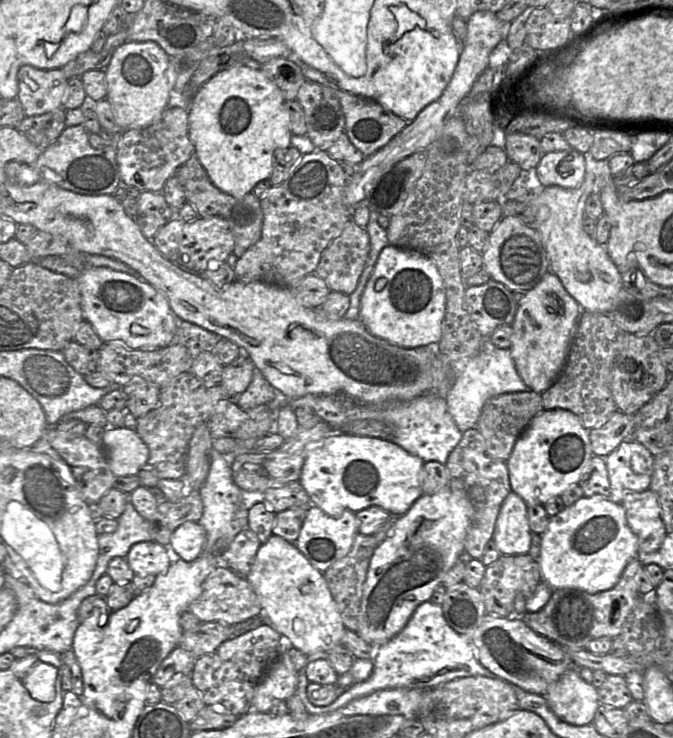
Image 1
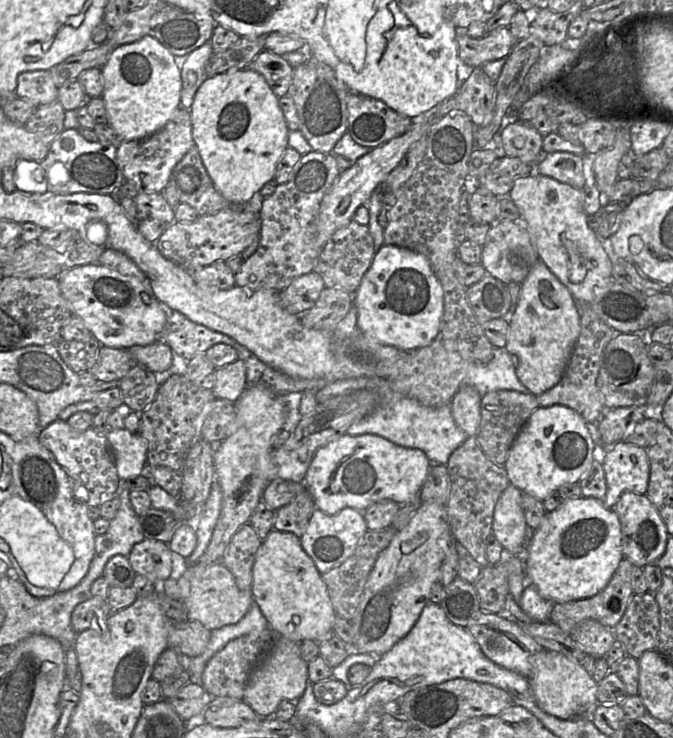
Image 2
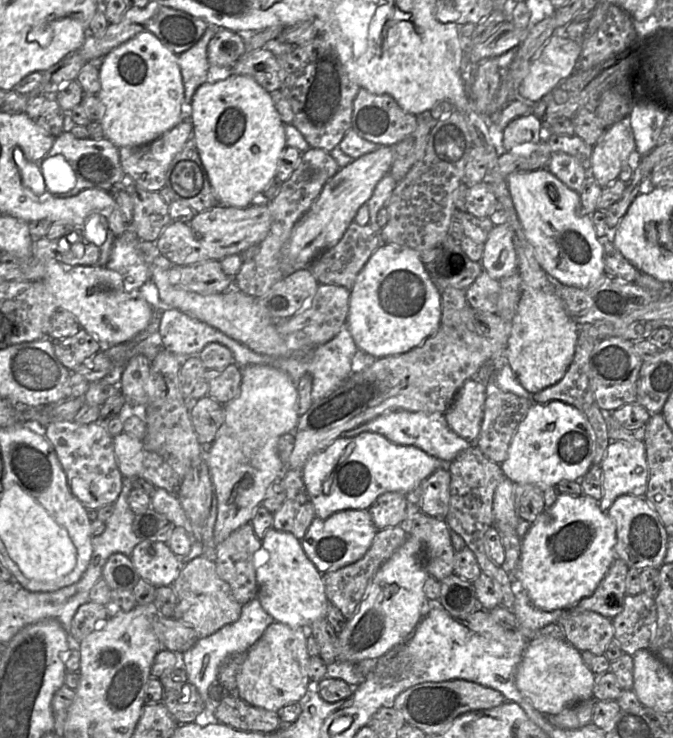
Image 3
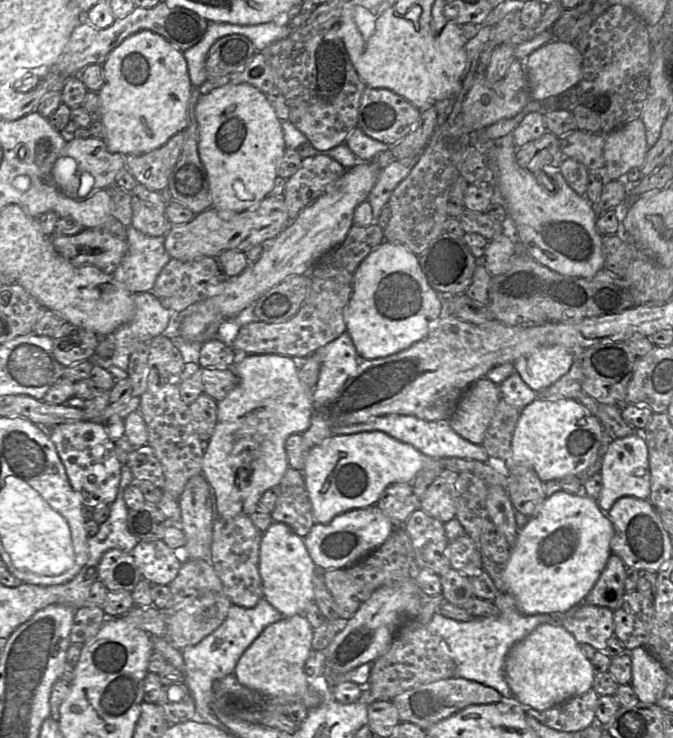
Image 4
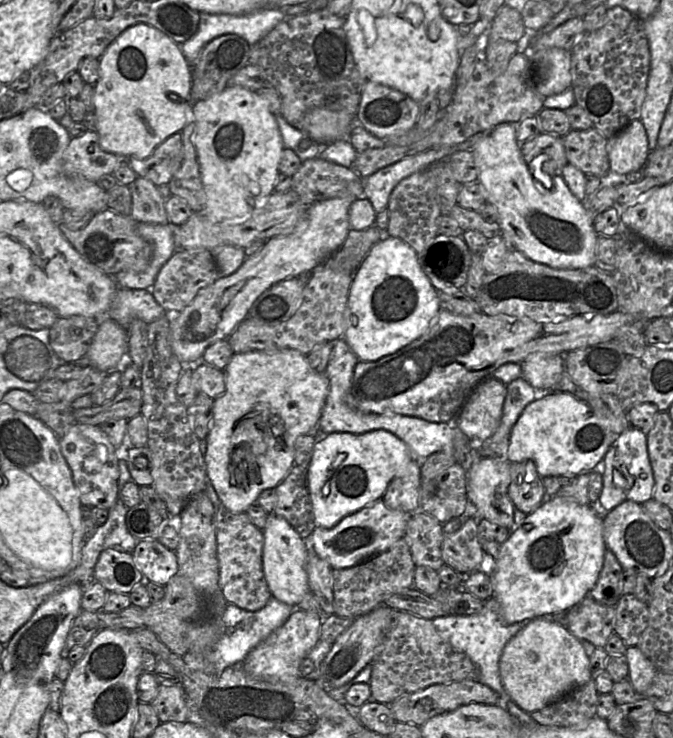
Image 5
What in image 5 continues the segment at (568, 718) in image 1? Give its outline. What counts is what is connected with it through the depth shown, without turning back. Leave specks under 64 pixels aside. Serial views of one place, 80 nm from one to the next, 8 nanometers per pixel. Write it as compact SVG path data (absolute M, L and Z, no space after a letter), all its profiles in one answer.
M537 617L505 645L499 662L504 689L522 710L532 713L560 700L592 678L589 657L581 641L552 620Z

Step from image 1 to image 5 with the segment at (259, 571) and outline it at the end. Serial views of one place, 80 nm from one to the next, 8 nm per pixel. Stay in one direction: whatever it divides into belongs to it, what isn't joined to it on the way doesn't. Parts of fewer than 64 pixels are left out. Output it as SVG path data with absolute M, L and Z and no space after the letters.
M274 513L269 514L263 533L263 570L272 597L297 608L310 590L306 570L309 542L302 538L287 520Z

